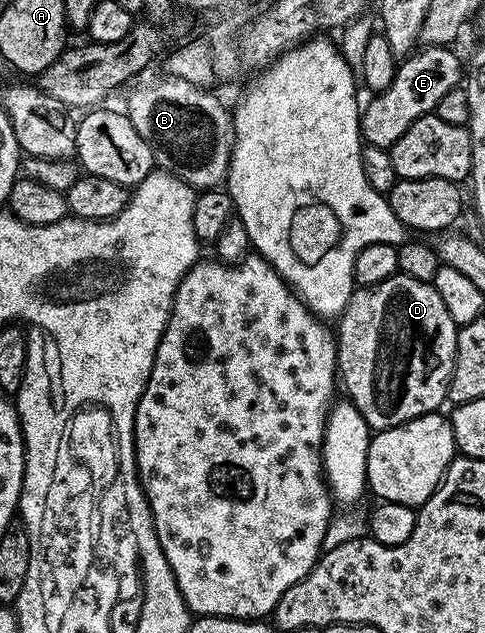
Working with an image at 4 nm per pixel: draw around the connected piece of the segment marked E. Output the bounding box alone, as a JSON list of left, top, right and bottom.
[359,45,465,148]

